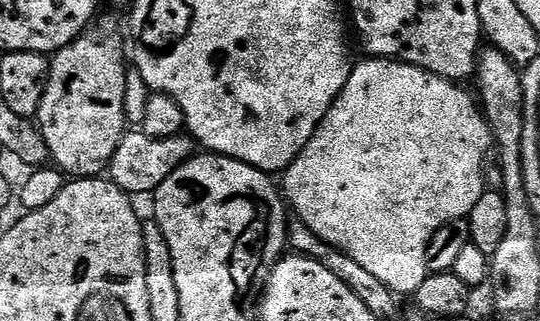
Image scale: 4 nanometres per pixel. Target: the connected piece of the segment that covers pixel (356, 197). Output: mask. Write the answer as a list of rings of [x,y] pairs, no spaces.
[[[367,57],[366,62],[359,61],[354,70],[348,76],[348,84],[340,92],[340,96],[334,99],[330,110],[324,116],[324,120],[316,128],[314,135],[308,140],[308,144],[296,156],[296,160],[285,171],[286,186],[284,194],[289,205],[296,213],[297,221],[308,224],[320,240],[340,248],[356,264],[360,264],[367,272],[372,272],[380,284],[384,284],[389,290],[393,290],[399,296],[412,296],[424,284],[428,273],[426,268],[426,253],[428,252],[428,240],[436,236],[436,232],[444,224],[461,218],[469,219],[472,208],[476,204],[479,194],[483,193],[482,165],[486,162],[486,153],[492,150],[492,135],[490,126],[486,123],[486,115],[480,109],[479,103],[474,102],[462,91],[463,87],[456,82],[450,82],[446,78],[436,76],[427,70],[421,70],[410,66],[406,62],[391,62],[389,58]]]

